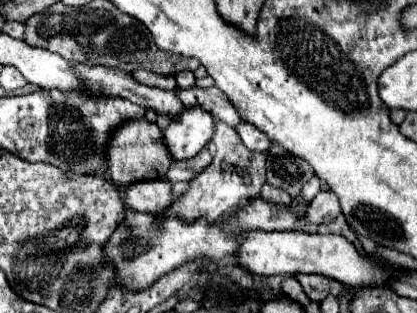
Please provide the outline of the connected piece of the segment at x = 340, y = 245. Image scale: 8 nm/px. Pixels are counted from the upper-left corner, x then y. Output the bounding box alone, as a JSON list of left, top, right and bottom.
[235,230,391,286]

